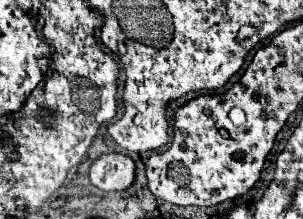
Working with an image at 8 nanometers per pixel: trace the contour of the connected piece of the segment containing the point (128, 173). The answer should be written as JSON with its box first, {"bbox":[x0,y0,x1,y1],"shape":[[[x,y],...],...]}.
{"bbox":[90,152,134,192],"shape":[[[108,152],[90,166],[90,182],[104,192],[126,190],[134,180],[134,160],[122,152]]]}

